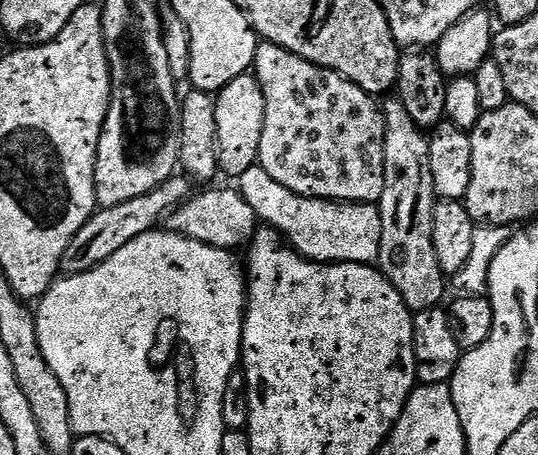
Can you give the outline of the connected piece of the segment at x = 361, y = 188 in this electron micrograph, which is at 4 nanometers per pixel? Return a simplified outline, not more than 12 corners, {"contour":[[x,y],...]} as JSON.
{"contour":[[274,43],[251,71],[260,167],[303,197],[380,204],[385,116]]}

